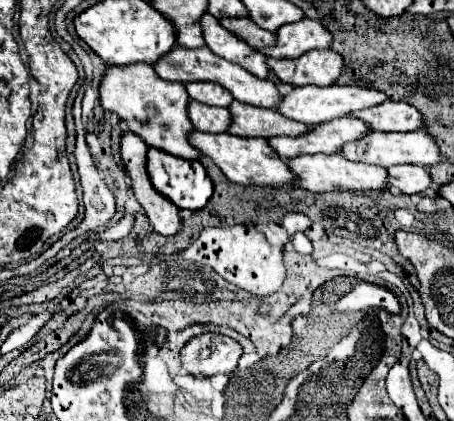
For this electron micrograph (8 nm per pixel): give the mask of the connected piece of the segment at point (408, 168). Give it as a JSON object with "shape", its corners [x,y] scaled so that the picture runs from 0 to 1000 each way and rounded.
{"shape":[[[892,390],[892,394],[861,394],[857,409],[857,442],[883,451],[888,461],[927,461],[949,442],[949,413],[932,394]]]}

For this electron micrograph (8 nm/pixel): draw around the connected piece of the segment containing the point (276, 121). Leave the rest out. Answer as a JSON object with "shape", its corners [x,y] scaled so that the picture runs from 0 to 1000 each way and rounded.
{"shape":[[[513,242],[504,252],[513,295],[504,304],[504,318],[535,323],[535,328],[606,328],[606,323],[667,323],[681,318],[685,304],[676,304],[663,290],[650,290],[641,280],[623,280],[610,261],[566,257],[531,242]]]}

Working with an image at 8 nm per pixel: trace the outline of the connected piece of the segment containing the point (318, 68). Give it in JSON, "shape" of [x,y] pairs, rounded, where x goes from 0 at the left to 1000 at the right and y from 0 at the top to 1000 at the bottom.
{"shape":[[[685,119],[659,138],[588,138],[588,157],[619,195],[645,204],[729,204],[751,176],[756,138],[738,119]]]}

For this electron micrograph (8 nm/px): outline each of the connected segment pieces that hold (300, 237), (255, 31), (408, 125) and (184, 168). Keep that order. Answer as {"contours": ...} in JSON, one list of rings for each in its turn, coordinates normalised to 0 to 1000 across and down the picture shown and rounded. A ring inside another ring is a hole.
{"contours":[[[[654,551],[645,561],[645,589],[659,599],[659,603],[689,603],[689,580],[685,570],[667,556],[667,551]]],[[[487,43],[482,52],[491,67],[500,67],[504,76],[513,76],[518,86],[526,86],[531,95],[540,95],[544,105],[553,105],[566,119],[606,109],[606,81],[562,62],[562,52],[553,52],[553,43]]],[[[852,238],[826,257],[786,261],[773,276],[795,280],[822,309],[839,314],[910,314],[936,304],[932,271],[923,271],[919,257],[905,257],[896,242],[870,242],[870,238]]],[[[328,352],[328,366],[324,366],[324,409],[328,409],[328,423],[333,423],[337,442],[359,466],[368,466],[377,480],[385,480],[385,489],[394,489],[394,494],[443,499],[456,485],[456,475],[465,470],[465,461],[469,461],[465,423],[456,418],[452,399],[434,380],[421,385],[421,380],[403,380],[403,375],[363,366],[359,356]]]]}

